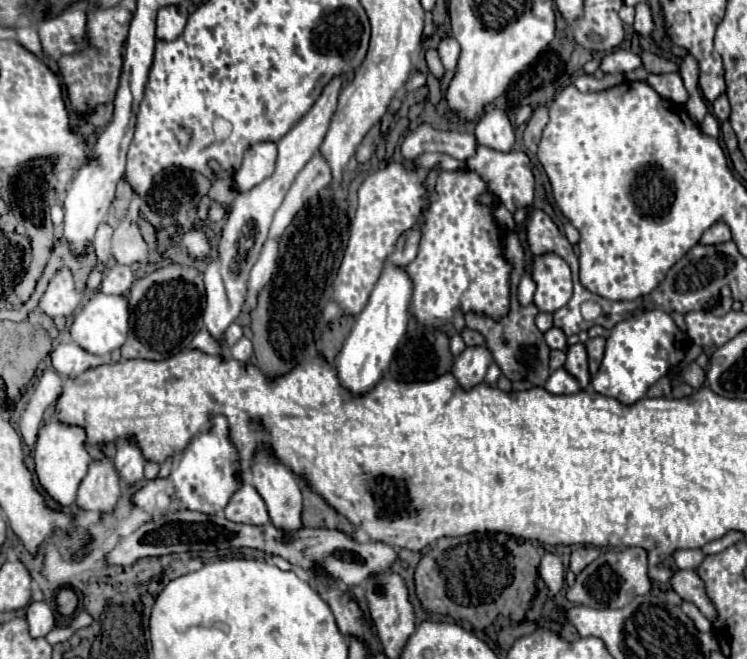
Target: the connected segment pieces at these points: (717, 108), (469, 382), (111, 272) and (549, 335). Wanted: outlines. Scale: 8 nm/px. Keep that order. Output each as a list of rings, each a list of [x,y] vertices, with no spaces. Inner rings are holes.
[[[720,95],[714,103],[712,103],[712,113],[720,119],[720,121],[726,121],[730,117],[730,103],[728,103],[728,97],[726,95]]]
[[[466,347],[466,351],[454,361],[452,375],[464,391],[480,385],[484,381],[486,369],[492,363],[490,351],[486,347]]]
[[[112,263],[106,269],[106,275],[104,275],[102,285],[100,285],[100,291],[102,293],[112,293],[112,295],[118,295],[118,293],[124,295],[124,293],[130,291],[134,281],[136,281],[136,275],[128,265]]]
[[[552,327],[550,331],[546,331],[544,339],[546,339],[550,349],[560,349],[560,351],[566,349],[566,335],[558,327]]]

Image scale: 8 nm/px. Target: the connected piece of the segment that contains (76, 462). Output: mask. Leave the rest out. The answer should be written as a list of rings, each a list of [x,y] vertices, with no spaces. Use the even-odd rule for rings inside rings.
[[[54,417],[48,419],[46,425],[38,433],[34,461],[36,461],[36,475],[38,475],[42,489],[62,507],[72,505],[76,501],[78,485],[86,475],[88,463],[92,461],[88,447],[86,447],[86,429],[80,425],[66,425]]]

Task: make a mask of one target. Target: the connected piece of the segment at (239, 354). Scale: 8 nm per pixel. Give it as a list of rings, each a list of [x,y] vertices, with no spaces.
[[[242,337],[242,339],[232,347],[230,353],[236,357],[236,361],[240,361],[240,363],[248,363],[248,361],[252,359],[252,355],[254,355],[252,341],[246,339],[246,337]]]

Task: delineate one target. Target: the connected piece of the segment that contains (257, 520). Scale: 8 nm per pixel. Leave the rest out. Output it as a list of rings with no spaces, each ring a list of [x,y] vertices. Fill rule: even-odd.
[[[246,483],[234,497],[230,499],[230,505],[226,507],[226,517],[236,523],[246,523],[246,525],[268,525],[270,515],[266,509],[264,499],[260,493],[254,489],[254,485]]]

